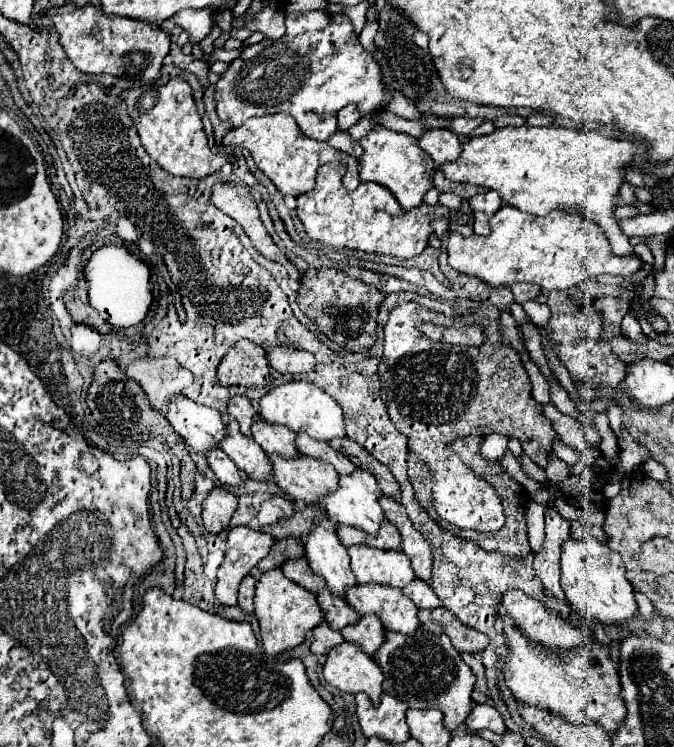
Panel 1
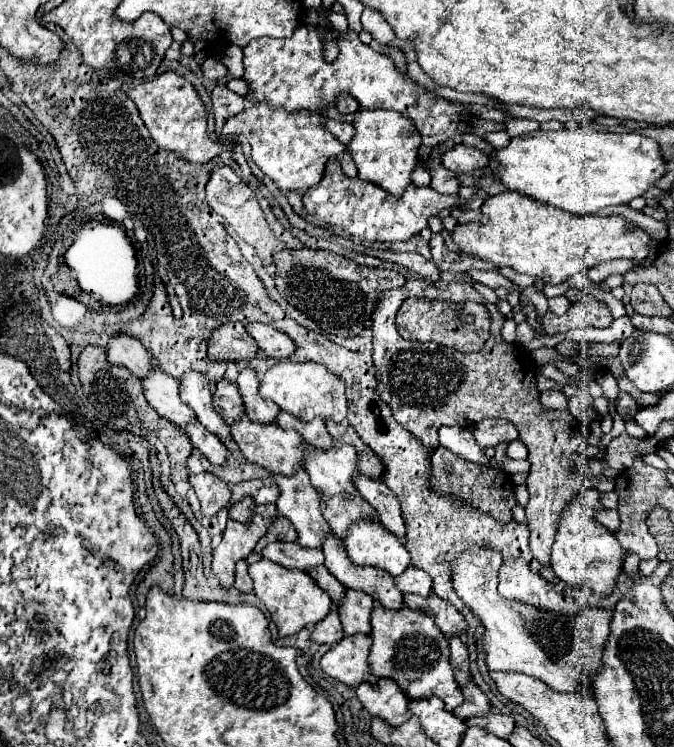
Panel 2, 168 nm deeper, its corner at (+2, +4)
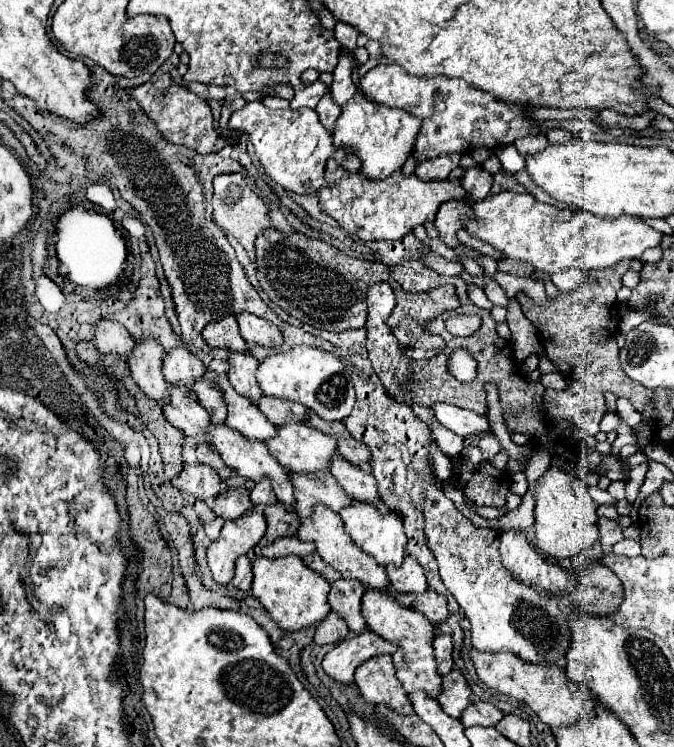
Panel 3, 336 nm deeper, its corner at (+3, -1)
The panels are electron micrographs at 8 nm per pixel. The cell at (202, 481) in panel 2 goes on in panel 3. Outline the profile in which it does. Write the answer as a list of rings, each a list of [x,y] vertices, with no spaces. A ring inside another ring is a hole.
[[[185,465],[183,471],[171,479],[171,483],[179,489],[179,491],[187,491],[193,497],[201,499],[201,501],[213,501],[215,495],[219,495],[221,491],[221,479],[215,473],[215,469],[211,469],[209,465]]]

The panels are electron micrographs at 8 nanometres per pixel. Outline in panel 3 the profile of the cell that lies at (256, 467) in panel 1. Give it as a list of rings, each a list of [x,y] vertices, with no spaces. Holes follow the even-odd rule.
[[[175,347],[163,355],[163,375],[167,383],[183,383],[191,389],[191,383],[201,379],[205,365],[191,351]]]

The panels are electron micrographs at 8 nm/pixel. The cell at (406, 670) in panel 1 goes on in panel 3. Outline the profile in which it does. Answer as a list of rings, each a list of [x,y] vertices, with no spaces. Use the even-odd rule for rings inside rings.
[[[367,589],[363,593],[363,617],[369,625],[371,631],[375,631],[379,637],[397,643],[397,651],[393,653],[393,667],[395,667],[395,675],[397,679],[403,683],[405,691],[417,691],[423,689],[427,691],[431,697],[439,695],[439,687],[441,687],[441,675],[437,673],[435,667],[435,657],[433,657],[433,625],[419,615],[417,611],[411,611],[403,605],[399,605],[389,593],[387,589]]]

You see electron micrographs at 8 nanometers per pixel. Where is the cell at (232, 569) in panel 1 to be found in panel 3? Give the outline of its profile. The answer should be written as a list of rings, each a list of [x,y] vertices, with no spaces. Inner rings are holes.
[[[247,511],[247,513],[255,513],[255,515],[241,515],[239,519],[233,521],[225,521],[219,537],[207,547],[207,565],[213,573],[213,579],[221,585],[227,585],[233,579],[235,573],[235,559],[239,555],[245,555],[251,547],[255,547],[261,539],[261,535],[265,533],[265,519],[259,511]]]

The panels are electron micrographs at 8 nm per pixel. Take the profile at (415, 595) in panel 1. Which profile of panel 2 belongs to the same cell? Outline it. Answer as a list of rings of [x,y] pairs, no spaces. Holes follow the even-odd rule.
[[[410,566],[404,574],[396,576],[394,582],[396,582],[398,590],[402,590],[404,594],[420,594],[420,596],[426,598],[432,592],[430,576],[416,566]]]

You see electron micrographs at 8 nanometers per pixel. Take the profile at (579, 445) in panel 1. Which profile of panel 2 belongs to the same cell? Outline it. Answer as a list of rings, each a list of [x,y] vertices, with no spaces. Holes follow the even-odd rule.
[[[548,390],[540,394],[540,402],[546,410],[568,410],[568,398],[562,392],[556,390]]]

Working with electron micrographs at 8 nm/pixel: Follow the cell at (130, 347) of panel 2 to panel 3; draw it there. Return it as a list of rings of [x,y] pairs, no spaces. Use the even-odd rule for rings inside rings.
[[[111,319],[97,321],[93,343],[99,351],[117,353],[123,359],[127,359],[127,355],[131,353],[131,347],[135,345],[133,337],[127,333],[127,329],[121,323],[115,323]]]

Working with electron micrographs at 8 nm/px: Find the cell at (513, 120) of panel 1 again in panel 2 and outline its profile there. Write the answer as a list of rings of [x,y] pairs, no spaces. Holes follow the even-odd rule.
[[[508,118],[508,120],[504,122],[504,126],[506,126],[508,136],[514,136],[514,134],[526,134],[526,132],[534,132],[534,130],[538,130],[538,128],[540,128],[540,124],[538,124],[538,122],[528,120],[528,118]]]

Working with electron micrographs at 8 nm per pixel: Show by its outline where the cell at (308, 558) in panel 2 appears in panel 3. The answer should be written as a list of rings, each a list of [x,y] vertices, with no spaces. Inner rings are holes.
[[[283,537],[283,539],[275,539],[273,543],[267,543],[261,553],[269,559],[273,557],[285,557],[285,555],[299,555],[305,557],[309,553],[315,551],[315,543],[311,541],[301,541],[297,537]]]

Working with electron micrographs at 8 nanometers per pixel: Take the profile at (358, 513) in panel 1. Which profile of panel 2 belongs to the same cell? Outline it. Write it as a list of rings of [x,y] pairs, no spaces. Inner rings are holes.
[[[334,444],[332,450],[322,452],[314,446],[308,446],[308,458],[304,460],[304,468],[308,470],[312,478],[312,486],[320,490],[320,494],[332,498],[332,496],[344,496],[352,498],[358,494],[354,486],[354,478],[358,476],[356,460],[358,454],[352,446]]]

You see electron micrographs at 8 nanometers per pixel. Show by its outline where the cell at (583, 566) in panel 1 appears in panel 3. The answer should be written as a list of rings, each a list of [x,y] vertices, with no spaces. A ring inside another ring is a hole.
[[[549,467],[535,481],[535,545],[549,557],[561,561],[597,543],[597,503],[591,499],[583,479]]]

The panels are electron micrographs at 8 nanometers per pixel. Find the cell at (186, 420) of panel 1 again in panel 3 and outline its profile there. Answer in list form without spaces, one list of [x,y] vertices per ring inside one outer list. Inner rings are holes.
[[[155,339],[137,341],[131,355],[127,357],[131,377],[143,389],[143,393],[155,399],[157,403],[163,403],[169,397],[167,381],[163,379],[161,373],[161,363],[163,363],[161,357],[163,357],[163,347]]]

